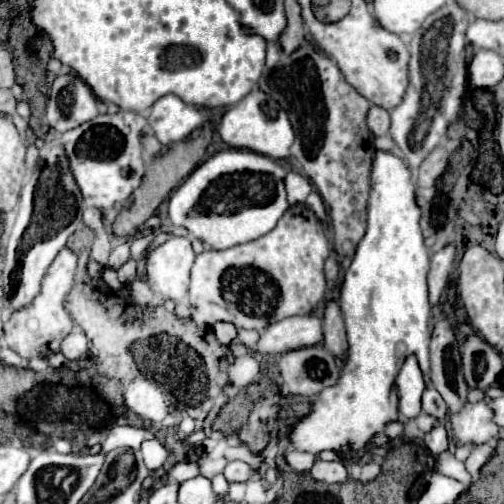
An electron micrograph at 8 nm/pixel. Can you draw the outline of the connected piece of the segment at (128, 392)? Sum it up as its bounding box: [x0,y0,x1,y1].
[124,378,168,422]

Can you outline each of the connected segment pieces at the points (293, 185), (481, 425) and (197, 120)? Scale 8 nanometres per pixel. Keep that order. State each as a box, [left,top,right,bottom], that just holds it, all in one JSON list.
[[284,172,312,204],[450,400,500,446],[148,96,202,146]]

